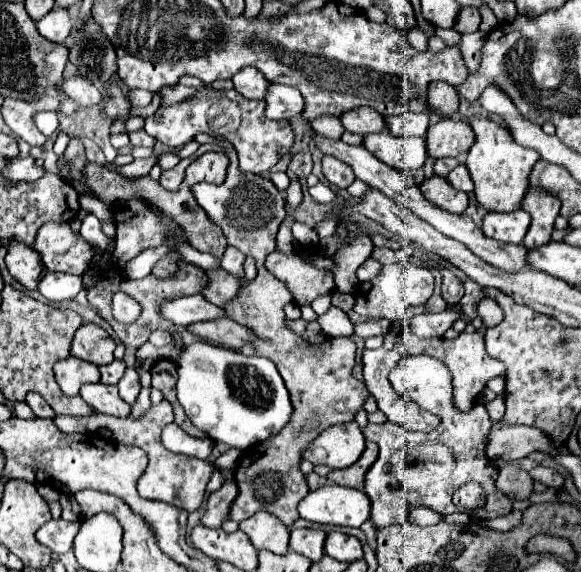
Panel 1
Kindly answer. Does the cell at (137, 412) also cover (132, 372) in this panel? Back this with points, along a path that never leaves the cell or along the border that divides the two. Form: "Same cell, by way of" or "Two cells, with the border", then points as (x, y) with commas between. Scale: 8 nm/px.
Two cells, with the border (131, 405), (133, 405), (133, 403), (137, 400), (138, 394), (141, 392), (141, 388)

